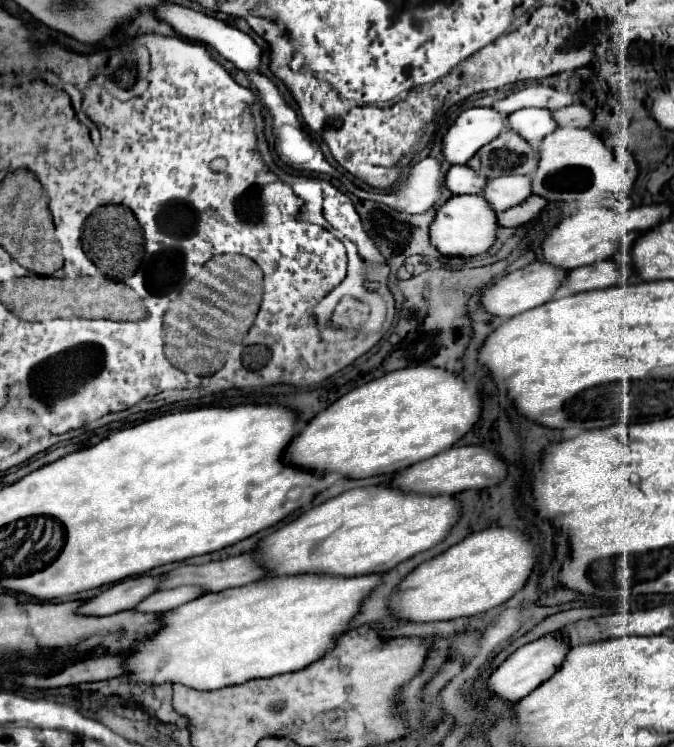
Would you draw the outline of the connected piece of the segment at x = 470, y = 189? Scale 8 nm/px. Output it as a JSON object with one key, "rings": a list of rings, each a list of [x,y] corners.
{"rings":[[[452,166],[446,176],[446,186],[452,194],[480,194],[486,184],[486,176],[476,174],[472,168],[466,166]]]}

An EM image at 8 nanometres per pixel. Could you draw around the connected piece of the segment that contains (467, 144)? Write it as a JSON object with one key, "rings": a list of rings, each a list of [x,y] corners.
{"rings":[[[494,108],[464,110],[444,136],[444,156],[450,164],[466,164],[478,148],[506,130],[506,116]]]}

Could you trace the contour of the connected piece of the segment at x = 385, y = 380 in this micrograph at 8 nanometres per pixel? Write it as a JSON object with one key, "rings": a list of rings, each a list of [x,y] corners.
{"rings":[[[410,366],[394,370],[350,390],[326,410],[316,414],[286,450],[286,460],[294,466],[300,464],[302,468],[318,472],[342,472],[348,478],[370,478],[400,472],[452,448],[482,418],[482,408],[482,398],[466,384],[466,380],[446,368]]]}

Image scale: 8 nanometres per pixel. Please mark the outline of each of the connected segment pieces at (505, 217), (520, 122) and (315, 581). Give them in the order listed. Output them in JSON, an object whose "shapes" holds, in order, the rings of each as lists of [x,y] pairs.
{"shapes":[[[[530,196],[530,200],[524,200],[522,204],[506,210],[506,212],[500,212],[498,214],[498,222],[500,226],[522,226],[530,220],[534,220],[542,210],[544,206],[548,204],[548,200],[542,200],[542,196]]],[[[522,108],[508,116],[508,128],[516,130],[528,142],[540,142],[558,128],[558,122],[546,108]]],[[[294,574],[294,576],[270,576],[254,584],[240,588],[228,588],[222,592],[204,594],[176,610],[164,614],[164,626],[158,636],[140,642],[132,658],[126,662],[125,676],[136,682],[162,684],[180,682],[196,690],[216,690],[232,684],[242,684],[252,678],[270,678],[284,672],[296,672],[308,668],[314,660],[320,660],[334,648],[334,640],[346,632],[346,624],[354,620],[362,596],[370,596],[384,574],[364,576],[336,576],[336,574]]]]}

